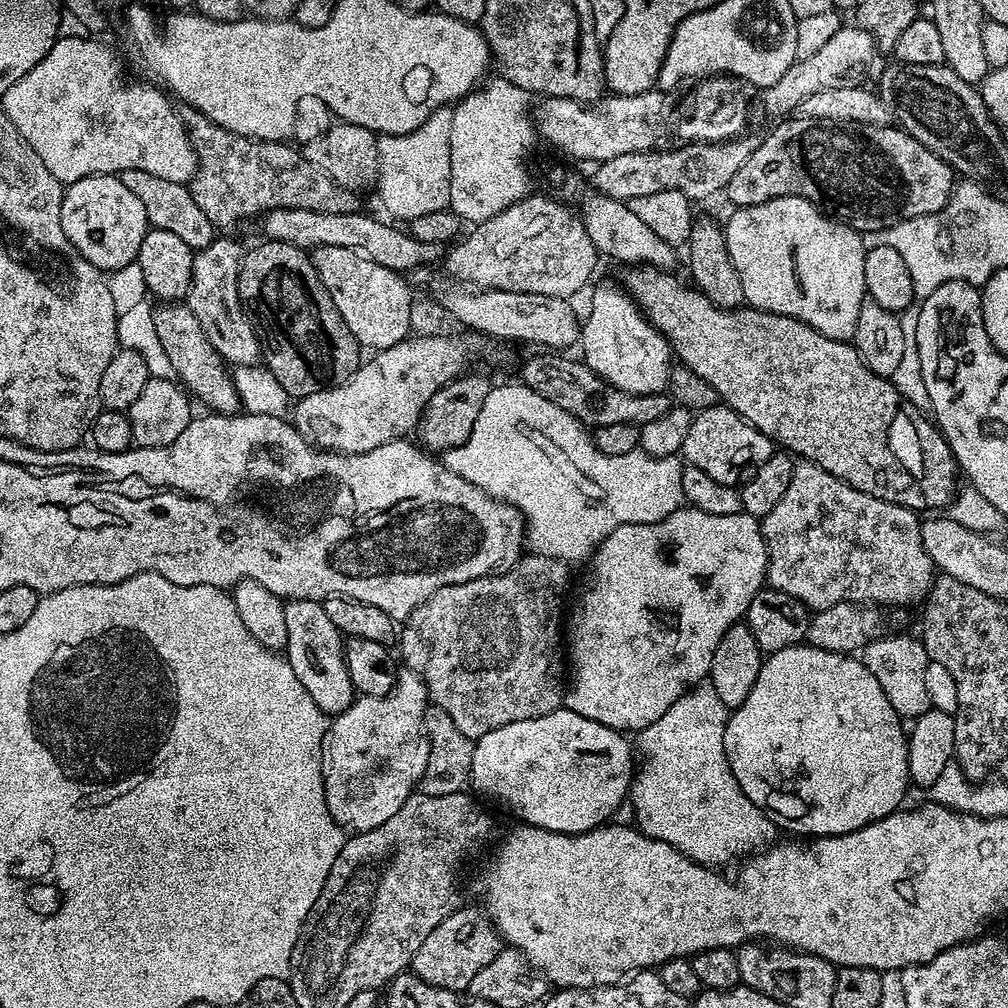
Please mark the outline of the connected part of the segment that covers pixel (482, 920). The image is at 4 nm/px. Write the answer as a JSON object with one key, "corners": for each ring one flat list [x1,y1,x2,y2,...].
{"corners":[[461,906,438,926,434,926,434,930,430,930,426,942,418,946,410,968,418,978,460,994,468,989,470,982,474,982,480,970,494,962,501,947,502,937,487,915,483,911]]}

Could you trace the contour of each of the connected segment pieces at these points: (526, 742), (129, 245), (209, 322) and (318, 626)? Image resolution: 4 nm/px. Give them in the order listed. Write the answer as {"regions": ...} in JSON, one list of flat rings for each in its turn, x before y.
{"regions":[[[566,707,555,708,550,714,542,714,538,718,526,718,522,722,510,722,510,726,498,726,498,730,490,730,490,734,480,737,475,741,474,762,472,763,472,783,473,789,477,788,484,796,489,796,492,800,497,800,500,804,505,804,510,811,526,824,532,824,536,828,548,830,550,832,561,832,567,836,577,836,580,832,589,832,599,828,611,821,612,816,620,808,620,803,625,803,626,796,620,793,620,756,628,752,628,744,625,733,617,732,610,726,602,726,602,722,587,720,581,716,574,716,572,711]],[[119,175,87,176,75,180,64,190,60,207,62,230,68,241,90,262,105,274,111,274,127,264,135,264,136,256,149,230,146,209,142,201,122,186]],[[223,238,214,239,210,246,199,249,192,258,192,281,186,303,220,357,229,365,251,368,261,363,262,340,256,337,257,325,252,325,244,313,246,305,238,290,238,273,245,251,245,245]],[[289,600,284,609,288,634,286,659,298,682,302,682,306,694,320,707,321,713,345,712,354,703,354,689,344,661,345,637,326,618,326,610,319,600]]]}

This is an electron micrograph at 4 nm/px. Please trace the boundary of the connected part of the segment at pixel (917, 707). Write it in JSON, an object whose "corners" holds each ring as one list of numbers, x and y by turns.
{"corners":[[885,634,864,645,862,659,901,718,917,718,932,708,932,696,928,693,928,651,917,637,915,640,912,636]]}

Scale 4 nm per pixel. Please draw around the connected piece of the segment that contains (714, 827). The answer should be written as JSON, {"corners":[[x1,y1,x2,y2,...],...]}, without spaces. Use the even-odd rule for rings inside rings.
{"corners":[[701,682,695,688,687,691,678,698,678,702,674,702,674,706,670,706,670,710,666,710,666,714,662,714,662,718,658,718,658,722,654,722,650,726,640,729,638,739,640,739,640,756,644,761,640,764,640,773,632,780,632,796,630,792,630,804,632,800,632,808,636,811,635,823,638,825,639,831,644,835,666,842,670,846,678,849,682,855,689,856,695,860,697,864,706,864,709,866,720,866,716,864,728,864,731,860,739,861,741,858,747,857,749,854,755,854,765,846,771,845,777,839,778,829,772,823,769,813,764,812,758,806,754,806,754,802,750,802,750,798,746,798,746,794,740,785,740,777,734,771,734,764,728,761,728,748,724,745,724,739,730,733,730,710,722,702,722,698,718,698,718,694,714,690,711,682],[761,828,764,833,759,836,756,831]]}

